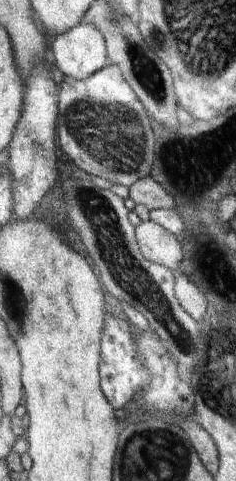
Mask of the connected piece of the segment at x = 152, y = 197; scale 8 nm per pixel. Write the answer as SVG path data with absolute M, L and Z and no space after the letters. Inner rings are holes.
M152 177L139 179L129 188L128 195L136 204L142 204L150 212L153 209L172 209L175 207L172 195Z

